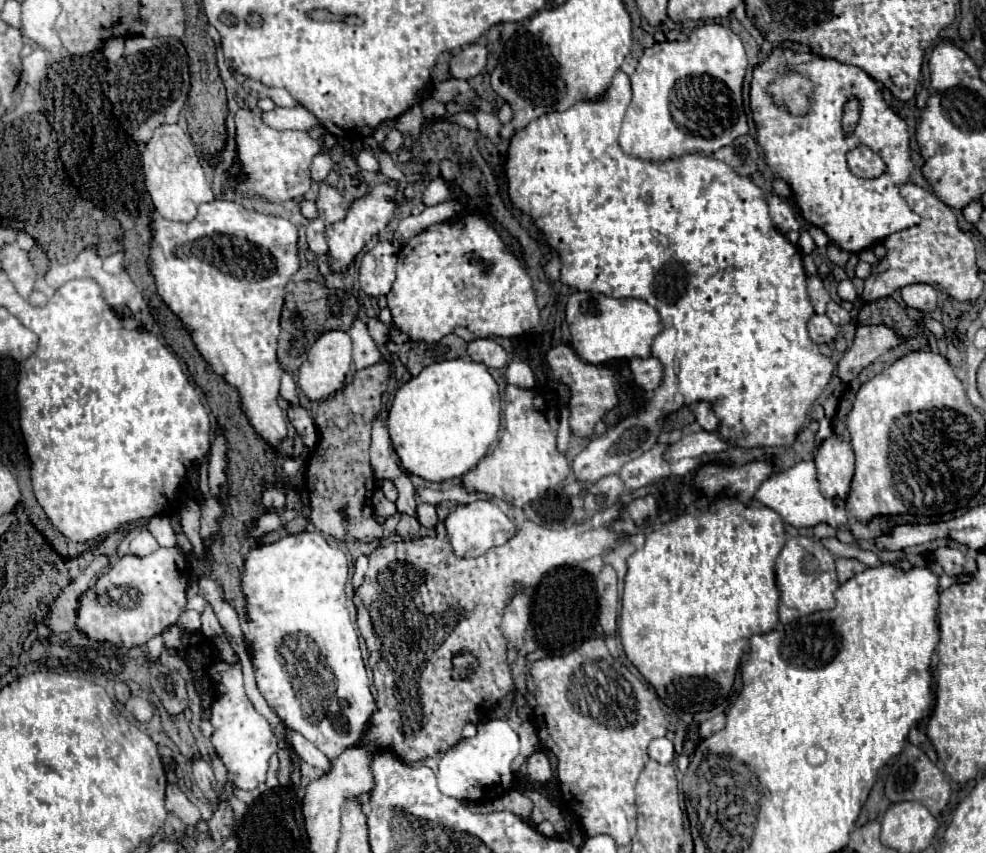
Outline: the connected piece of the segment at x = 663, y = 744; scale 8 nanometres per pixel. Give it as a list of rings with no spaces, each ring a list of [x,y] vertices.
[[[661,737],[661,739],[653,739],[651,745],[649,745],[649,757],[659,761],[661,765],[667,765],[675,759],[675,749],[673,749],[673,743],[667,739],[667,737]]]

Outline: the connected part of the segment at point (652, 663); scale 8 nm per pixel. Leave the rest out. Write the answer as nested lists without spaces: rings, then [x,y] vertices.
[[[719,499],[715,503],[711,503],[707,509],[691,509],[675,519],[671,519],[669,523],[661,525],[661,529],[653,529],[647,535],[647,541],[643,545],[643,549],[637,549],[629,559],[627,559],[627,577],[625,577],[625,593],[623,593],[623,609],[621,609],[621,625],[619,625],[619,635],[621,635],[621,643],[623,649],[629,657],[629,661],[639,669],[639,673],[655,687],[657,695],[661,697],[661,701],[673,709],[673,711],[681,711],[681,713],[699,713],[699,711],[711,711],[713,707],[721,705],[735,681],[735,673],[739,667],[739,661],[743,657],[745,645],[749,643],[749,637],[753,635],[763,635],[773,631],[773,627],[777,625],[777,601],[779,601],[779,591],[775,587],[775,573],[773,573],[773,565],[775,559],[779,555],[779,551],[785,545],[785,529],[783,529],[783,519],[779,517],[779,513],[775,513],[769,507],[763,505],[741,505],[735,499]]]

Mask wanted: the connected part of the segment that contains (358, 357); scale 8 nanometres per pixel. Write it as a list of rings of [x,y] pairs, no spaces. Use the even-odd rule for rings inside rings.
[[[355,317],[353,325],[349,329],[349,335],[353,339],[353,363],[357,369],[365,369],[383,359],[379,347],[369,337],[367,325],[361,321],[361,317]]]

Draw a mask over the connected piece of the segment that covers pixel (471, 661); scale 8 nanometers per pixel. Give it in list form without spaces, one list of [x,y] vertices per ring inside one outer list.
[[[461,653],[461,655],[453,657],[453,665],[455,665],[455,677],[461,679],[461,677],[467,675],[467,671],[477,667],[477,659],[473,655],[469,655],[469,653]]]

